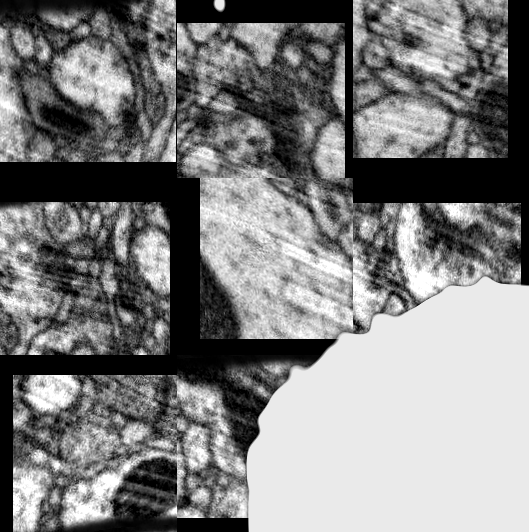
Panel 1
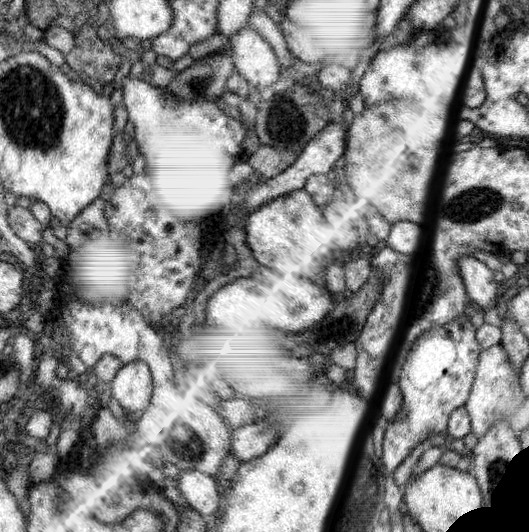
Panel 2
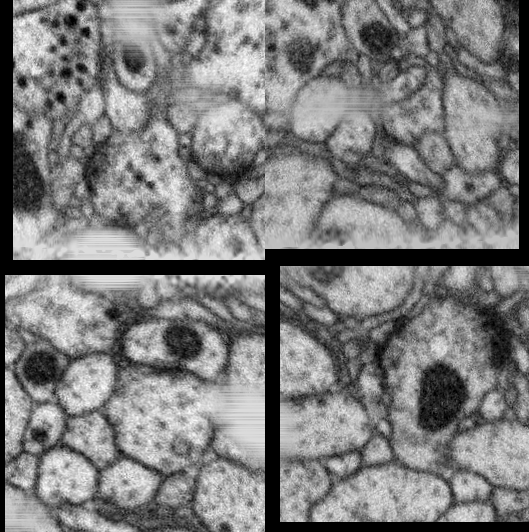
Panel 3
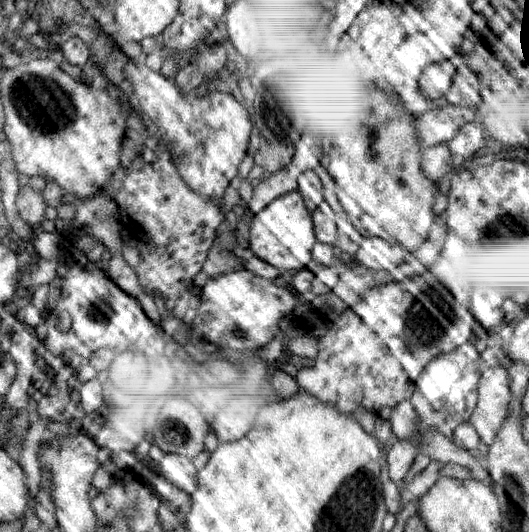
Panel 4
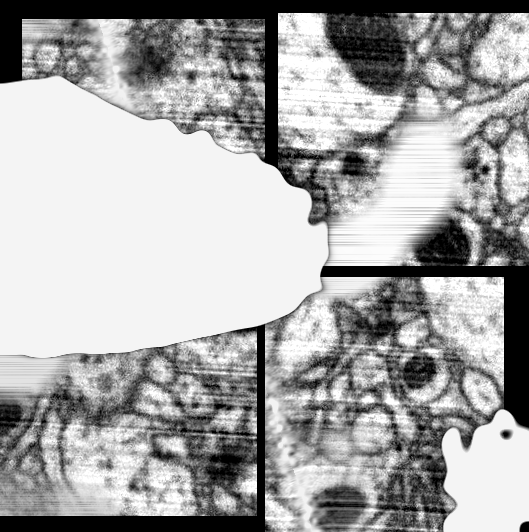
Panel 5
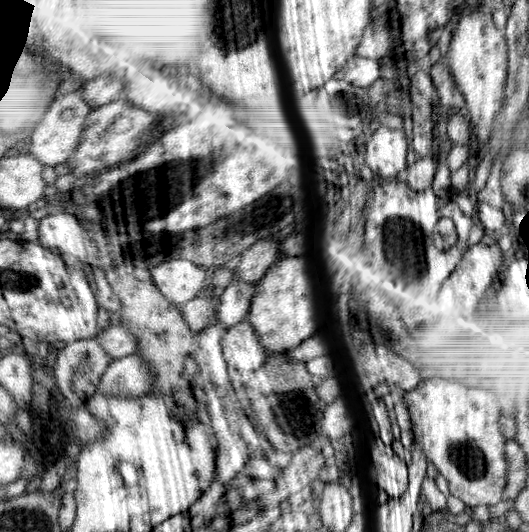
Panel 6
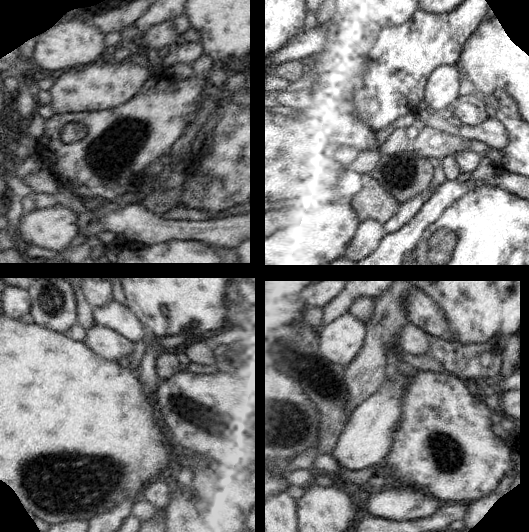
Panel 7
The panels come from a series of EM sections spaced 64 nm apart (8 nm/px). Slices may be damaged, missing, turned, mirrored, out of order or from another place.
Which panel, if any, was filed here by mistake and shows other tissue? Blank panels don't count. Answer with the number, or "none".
3

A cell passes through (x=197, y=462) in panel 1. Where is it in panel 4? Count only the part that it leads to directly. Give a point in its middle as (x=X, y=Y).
(x=486, y=304)

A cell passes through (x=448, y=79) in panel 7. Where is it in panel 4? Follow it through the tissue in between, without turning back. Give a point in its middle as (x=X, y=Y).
(x=244, y=34)

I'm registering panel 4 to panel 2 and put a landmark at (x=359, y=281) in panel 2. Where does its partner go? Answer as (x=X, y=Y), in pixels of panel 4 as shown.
(x=329, y=285)

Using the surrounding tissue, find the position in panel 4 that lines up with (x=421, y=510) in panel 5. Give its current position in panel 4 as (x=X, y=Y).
(x=173, y=301)

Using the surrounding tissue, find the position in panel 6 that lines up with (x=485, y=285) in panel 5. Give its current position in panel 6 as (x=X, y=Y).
(x=293, y=23)

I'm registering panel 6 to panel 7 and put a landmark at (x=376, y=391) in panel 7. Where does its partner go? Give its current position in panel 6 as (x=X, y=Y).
(x=106, y=276)

